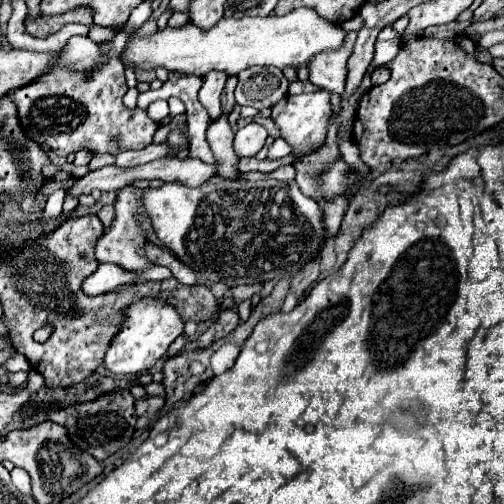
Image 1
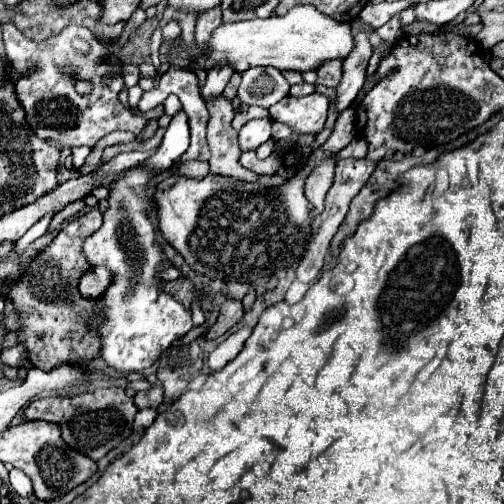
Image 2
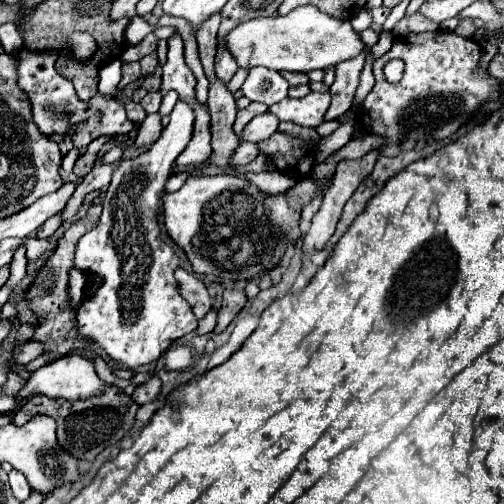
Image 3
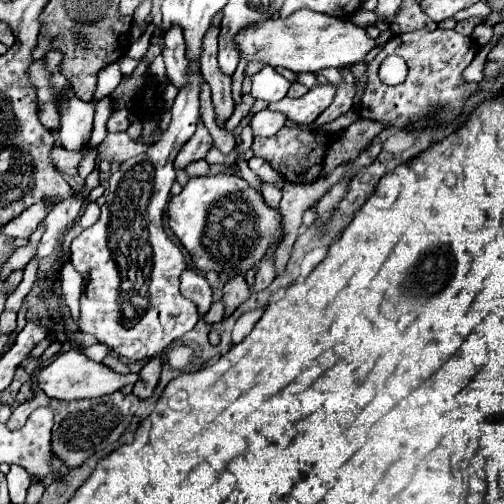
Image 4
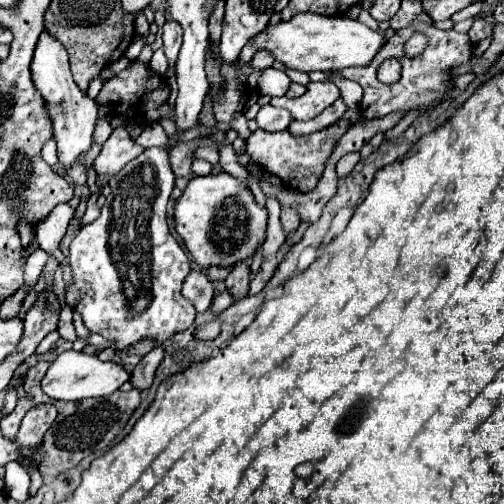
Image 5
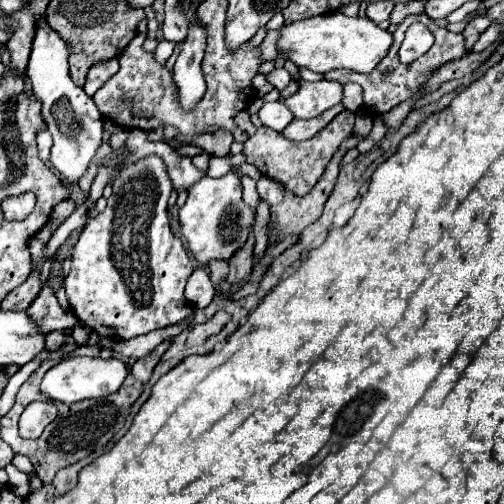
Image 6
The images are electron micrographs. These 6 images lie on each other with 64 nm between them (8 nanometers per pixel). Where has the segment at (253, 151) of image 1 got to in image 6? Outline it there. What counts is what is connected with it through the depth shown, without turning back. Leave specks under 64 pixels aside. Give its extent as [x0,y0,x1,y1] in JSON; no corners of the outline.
[258,100,294,132]

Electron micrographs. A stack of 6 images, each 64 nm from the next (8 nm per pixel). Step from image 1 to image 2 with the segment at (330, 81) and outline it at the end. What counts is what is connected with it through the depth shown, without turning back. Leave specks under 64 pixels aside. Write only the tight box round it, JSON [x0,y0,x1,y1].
[316,60,344,88]

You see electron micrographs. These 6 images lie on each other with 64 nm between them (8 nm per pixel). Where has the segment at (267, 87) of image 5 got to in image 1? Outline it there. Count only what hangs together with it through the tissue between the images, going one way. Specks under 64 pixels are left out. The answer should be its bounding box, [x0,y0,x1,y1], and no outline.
[234,66,288,110]

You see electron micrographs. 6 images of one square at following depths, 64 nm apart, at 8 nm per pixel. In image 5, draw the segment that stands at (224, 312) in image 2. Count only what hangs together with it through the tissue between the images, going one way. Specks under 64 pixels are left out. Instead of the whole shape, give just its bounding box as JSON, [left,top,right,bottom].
[226,264,250,302]

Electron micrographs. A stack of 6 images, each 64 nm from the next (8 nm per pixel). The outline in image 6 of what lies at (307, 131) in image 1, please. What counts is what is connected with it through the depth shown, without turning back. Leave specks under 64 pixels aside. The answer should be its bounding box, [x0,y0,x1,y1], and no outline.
[282,80,342,118]

